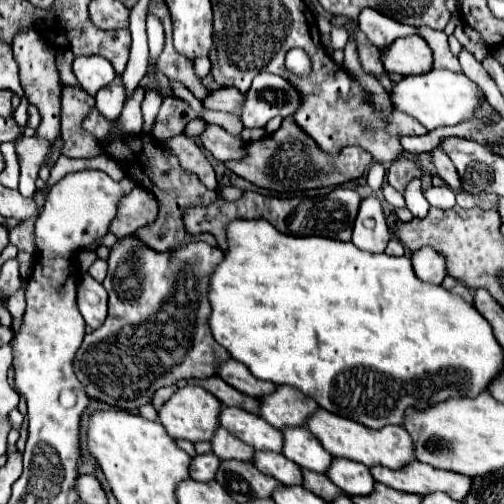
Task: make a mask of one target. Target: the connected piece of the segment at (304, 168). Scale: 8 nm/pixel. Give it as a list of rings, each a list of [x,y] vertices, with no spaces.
[[[285,118],[281,128],[275,134],[267,134],[261,140],[253,140],[245,144],[245,154],[243,160],[231,160],[225,162],[225,166],[249,180],[251,184],[273,190],[273,192],[291,192],[291,190],[309,190],[309,188],[325,188],[325,186],[339,186],[349,180],[361,178],[365,170],[371,164],[371,154],[363,148],[347,146],[339,156],[327,156],[319,146],[315,146],[315,140],[303,132],[295,124],[293,118]]]

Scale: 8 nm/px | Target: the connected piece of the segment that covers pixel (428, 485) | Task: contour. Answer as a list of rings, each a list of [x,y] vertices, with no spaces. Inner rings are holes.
[[[413,462],[401,470],[375,466],[371,468],[371,474],[377,482],[401,492],[411,492],[411,494],[421,494],[421,496],[431,494],[431,492],[445,492],[453,500],[463,500],[473,484],[469,476],[437,470],[423,462]]]

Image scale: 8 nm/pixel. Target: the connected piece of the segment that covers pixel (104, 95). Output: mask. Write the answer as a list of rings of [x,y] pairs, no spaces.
[[[117,78],[111,86],[99,90],[95,100],[97,100],[99,112],[103,112],[103,116],[107,116],[107,120],[115,120],[121,114],[123,100],[125,100],[125,88],[123,88],[121,78]]]

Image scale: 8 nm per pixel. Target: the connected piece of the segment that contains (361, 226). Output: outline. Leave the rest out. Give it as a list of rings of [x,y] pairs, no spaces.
[[[369,196],[361,202],[355,226],[353,240],[357,248],[367,252],[383,252],[389,242],[389,228],[385,222],[383,208],[375,196]]]

